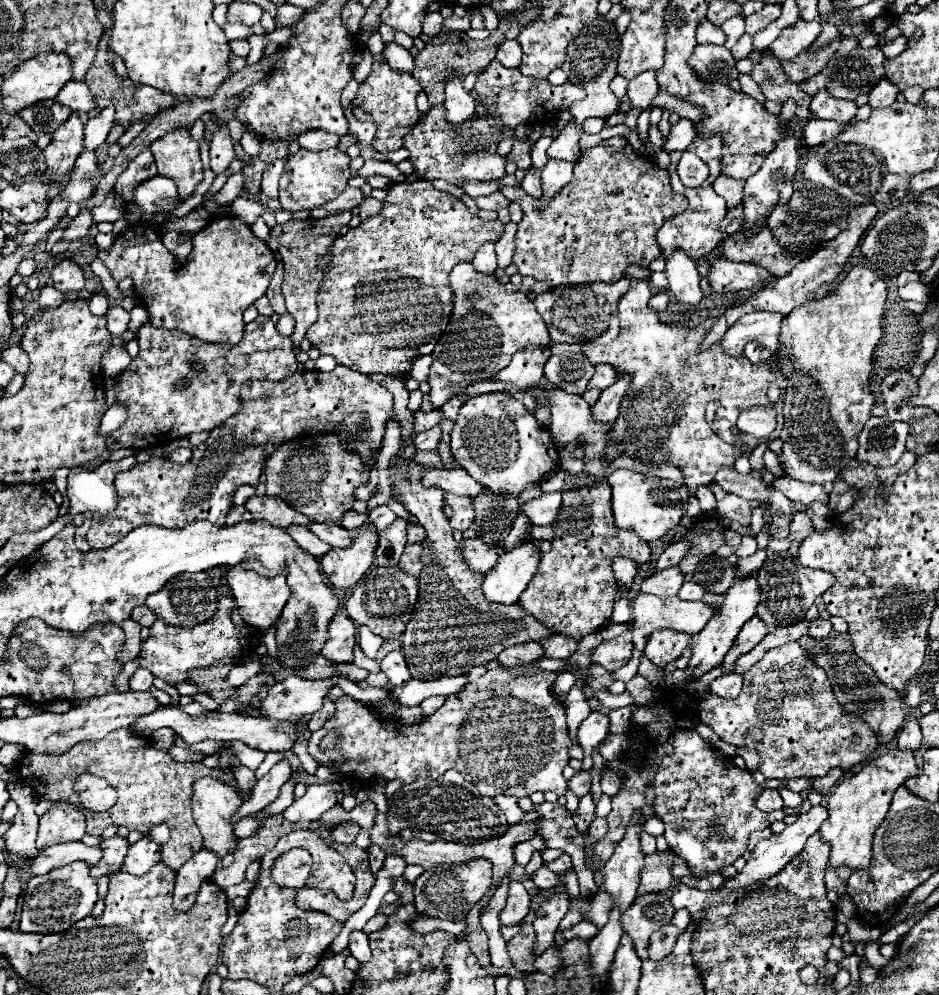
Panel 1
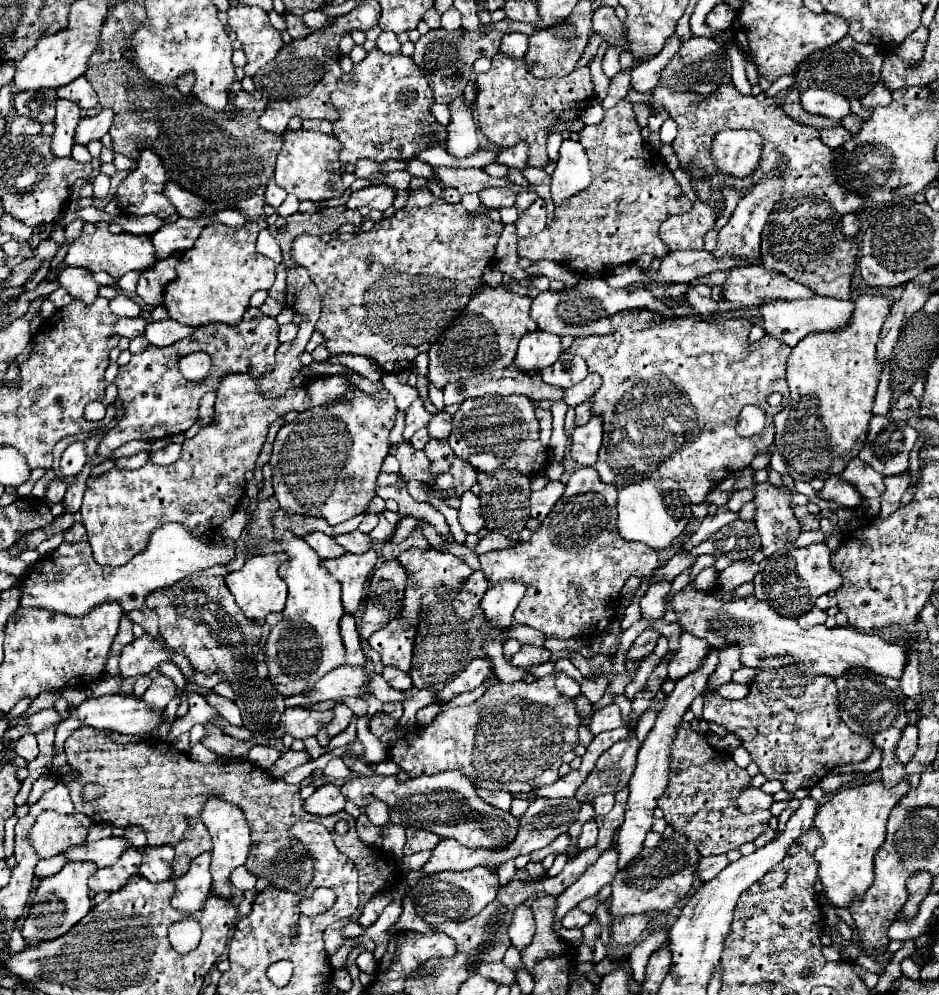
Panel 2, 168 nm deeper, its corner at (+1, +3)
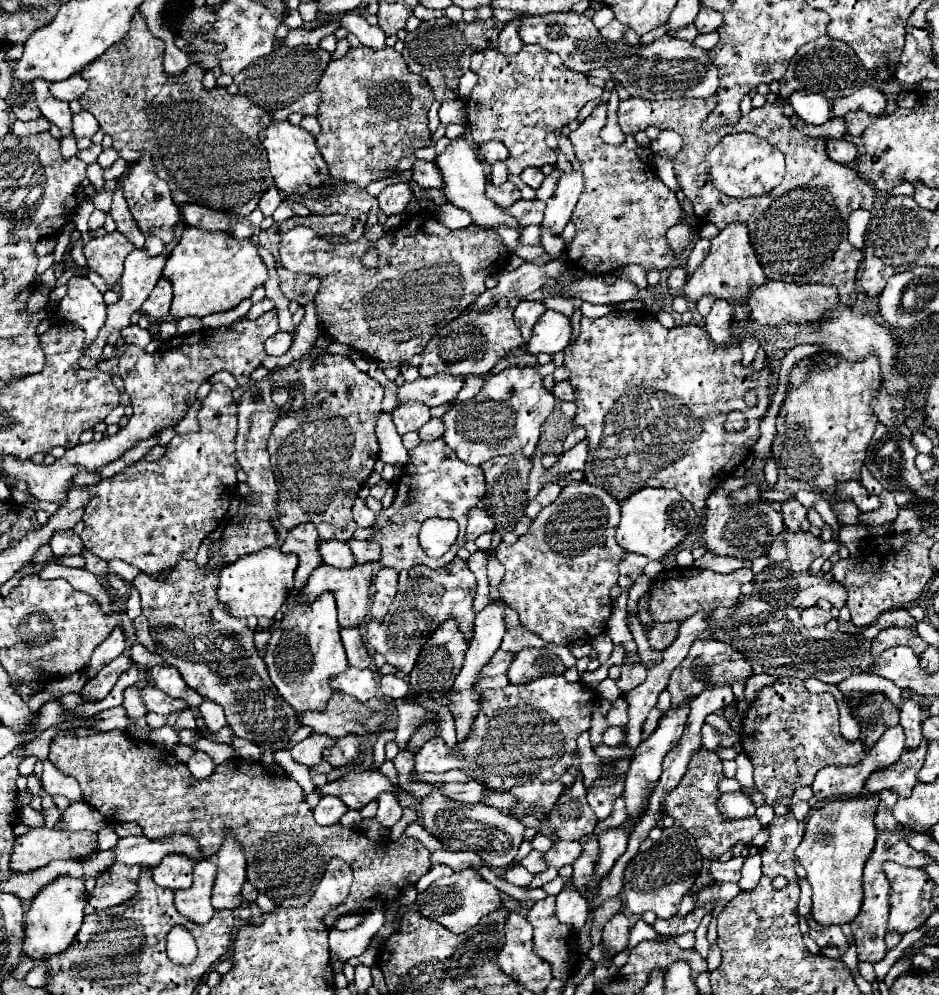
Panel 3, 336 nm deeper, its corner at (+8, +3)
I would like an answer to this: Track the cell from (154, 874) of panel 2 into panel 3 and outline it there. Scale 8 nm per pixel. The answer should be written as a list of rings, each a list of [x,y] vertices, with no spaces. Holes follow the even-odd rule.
[[[166,856],[162,864],[154,866],[154,880],[158,886],[170,888],[170,890],[180,890],[192,886],[192,870],[194,870],[194,860],[188,856]]]

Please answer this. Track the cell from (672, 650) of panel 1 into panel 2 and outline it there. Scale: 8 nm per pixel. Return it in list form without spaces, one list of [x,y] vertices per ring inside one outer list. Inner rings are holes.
[[[683,632],[679,636],[679,650],[675,650],[675,654],[671,654],[671,658],[667,658],[669,678],[679,680],[685,674],[689,674],[691,670],[699,668],[701,660],[707,654],[707,648],[709,648],[709,644],[705,640]]]

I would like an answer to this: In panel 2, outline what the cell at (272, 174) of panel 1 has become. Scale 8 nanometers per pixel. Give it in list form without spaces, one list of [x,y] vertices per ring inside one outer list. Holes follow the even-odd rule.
[[[271,178],[269,184],[267,184],[267,190],[265,190],[265,202],[277,208],[277,206],[285,200],[285,196],[287,196],[287,192],[285,192],[283,188],[279,188],[279,186],[275,184],[275,180]]]

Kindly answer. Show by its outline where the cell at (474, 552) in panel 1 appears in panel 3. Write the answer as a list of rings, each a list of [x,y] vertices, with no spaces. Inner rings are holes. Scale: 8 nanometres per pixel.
[[[580,480],[562,488],[560,496],[540,510],[530,530],[520,536],[516,544],[500,544],[496,550],[496,558],[506,568],[504,582],[498,588],[502,600],[514,608],[520,622],[528,630],[536,632],[544,642],[568,646],[576,640],[592,640],[594,636],[606,632],[606,622],[612,610],[610,588],[618,582],[618,564],[624,554],[624,548],[620,548],[614,538],[618,522],[620,504],[606,490]]]

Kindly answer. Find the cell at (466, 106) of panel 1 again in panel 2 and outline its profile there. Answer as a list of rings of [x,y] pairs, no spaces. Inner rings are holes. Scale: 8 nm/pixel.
[[[455,98],[455,102],[449,104],[451,122],[447,126],[447,152],[465,158],[479,148],[477,140],[477,126],[473,118],[473,108],[465,102],[465,98]]]

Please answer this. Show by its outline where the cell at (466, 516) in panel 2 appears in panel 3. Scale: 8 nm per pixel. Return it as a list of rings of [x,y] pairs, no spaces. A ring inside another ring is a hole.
[[[472,508],[468,514],[468,526],[466,526],[466,540],[476,540],[480,534],[494,532],[494,522],[482,508]]]

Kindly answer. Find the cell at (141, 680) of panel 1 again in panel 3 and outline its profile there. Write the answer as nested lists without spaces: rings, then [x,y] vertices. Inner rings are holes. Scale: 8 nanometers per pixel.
[[[150,684],[142,690],[142,698],[144,698],[148,710],[152,710],[156,714],[172,714],[172,712],[182,712],[182,710],[190,708],[184,700],[170,698],[168,694],[164,694],[158,688],[152,688]]]

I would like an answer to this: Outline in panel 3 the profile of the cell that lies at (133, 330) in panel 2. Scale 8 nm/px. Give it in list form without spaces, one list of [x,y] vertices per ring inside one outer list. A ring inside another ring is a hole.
[[[128,326],[122,330],[122,338],[126,344],[134,344],[134,346],[140,346],[140,348],[146,348],[152,340],[152,334],[140,326]]]

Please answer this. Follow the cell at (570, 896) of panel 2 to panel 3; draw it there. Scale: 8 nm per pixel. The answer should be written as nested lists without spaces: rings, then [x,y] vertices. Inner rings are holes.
[[[622,826],[604,830],[598,834],[598,842],[600,842],[600,860],[596,864],[596,876],[592,878],[592,882],[604,878],[612,870],[614,862],[622,856],[628,844],[628,830]]]

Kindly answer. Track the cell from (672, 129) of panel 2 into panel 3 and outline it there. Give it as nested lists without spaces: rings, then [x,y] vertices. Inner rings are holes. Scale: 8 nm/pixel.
[[[654,156],[654,164],[656,164],[656,172],[658,172],[658,178],[672,190],[672,192],[678,192],[682,190],[676,176],[674,176],[674,168],[672,168],[672,162],[670,160],[664,160],[660,156]]]

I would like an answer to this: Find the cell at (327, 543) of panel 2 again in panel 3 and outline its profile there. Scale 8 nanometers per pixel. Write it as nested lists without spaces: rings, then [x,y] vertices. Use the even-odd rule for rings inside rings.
[[[328,540],[328,542],[320,542],[320,554],[324,564],[330,564],[334,568],[342,568],[348,570],[350,566],[356,564],[356,560],[352,558],[352,550],[346,542],[340,540]]]

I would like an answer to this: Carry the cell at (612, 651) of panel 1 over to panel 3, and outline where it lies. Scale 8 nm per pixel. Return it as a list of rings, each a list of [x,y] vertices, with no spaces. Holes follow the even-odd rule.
[[[666,622],[656,624],[648,630],[648,640],[654,650],[666,650],[676,640],[676,630],[680,628],[680,622]]]

